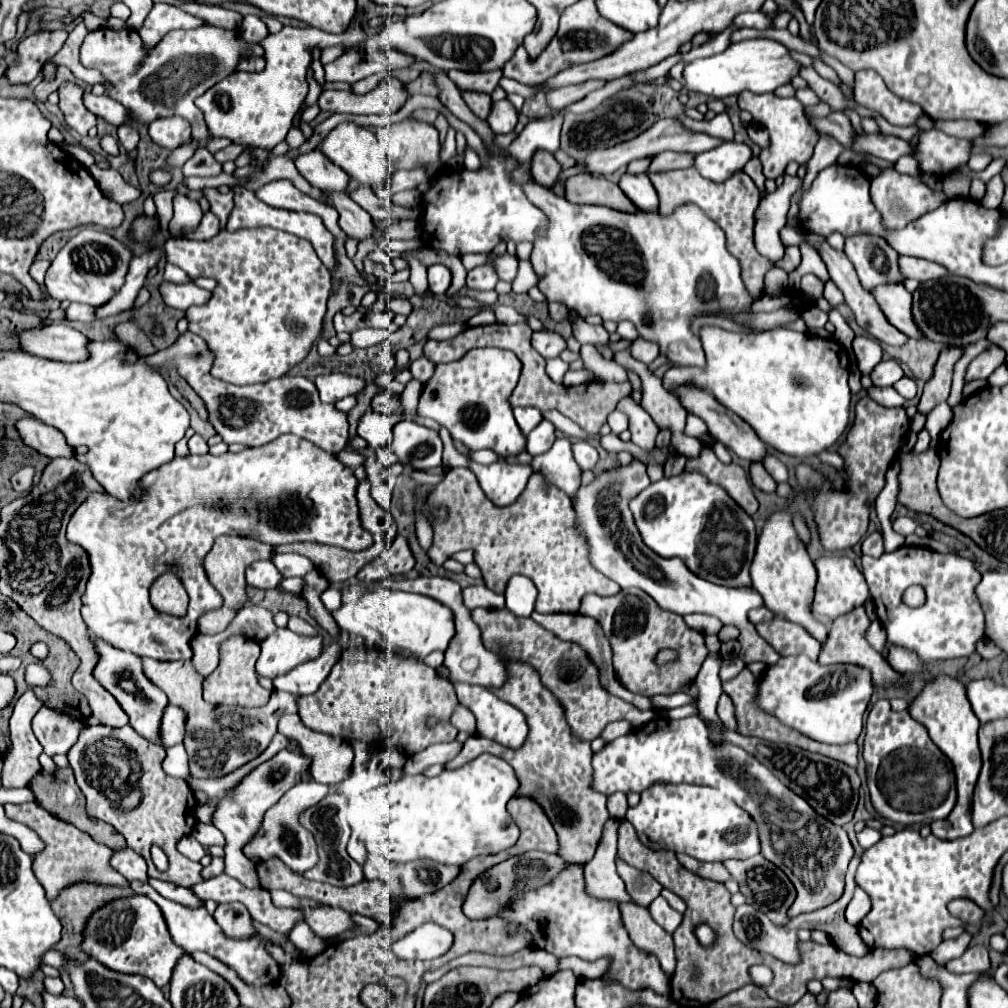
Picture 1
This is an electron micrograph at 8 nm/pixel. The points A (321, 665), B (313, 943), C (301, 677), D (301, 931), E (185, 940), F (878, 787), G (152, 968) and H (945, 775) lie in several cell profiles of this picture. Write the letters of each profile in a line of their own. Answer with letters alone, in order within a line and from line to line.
A C
B D
E
F H
G

